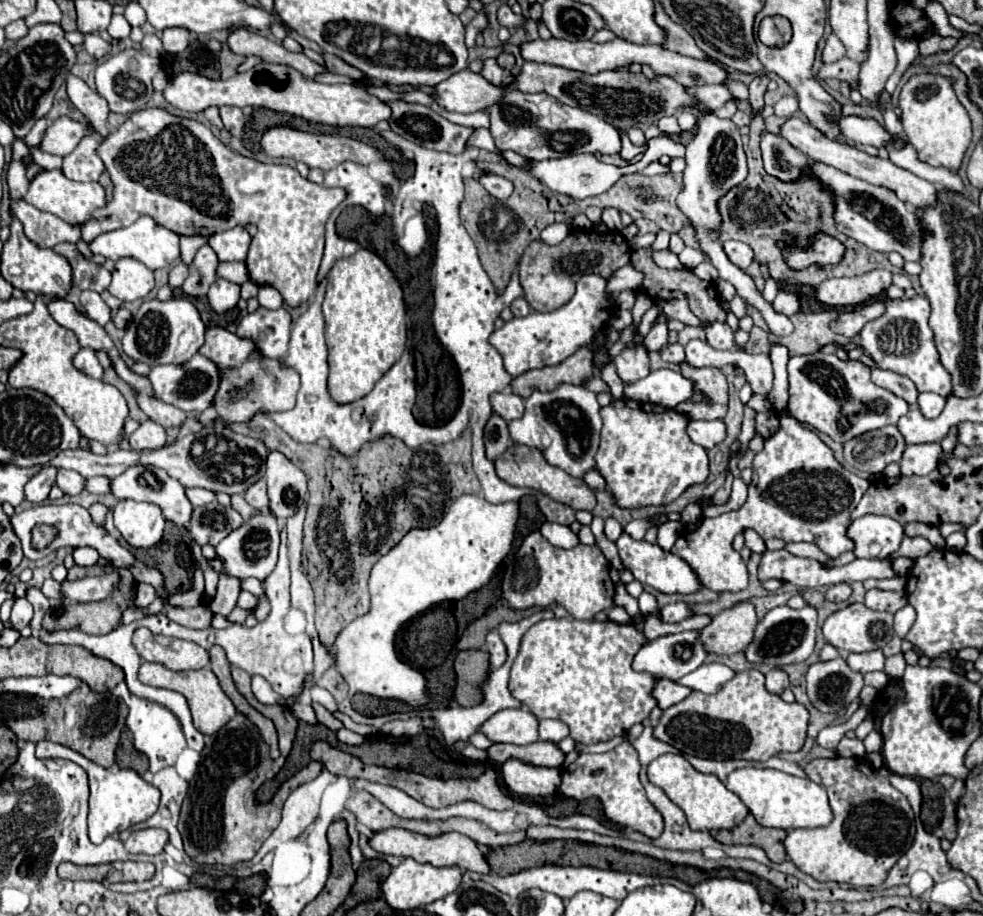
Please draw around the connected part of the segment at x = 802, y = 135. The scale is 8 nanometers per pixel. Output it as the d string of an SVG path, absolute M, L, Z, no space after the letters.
M790 118L786 120L786 124L782 126L780 134L794 146L794 148L800 148L802 152L808 152L808 156L812 156L814 160L820 160L828 166L834 166L842 172L848 172L850 176L856 176L860 180L868 180L870 184L880 184L884 188L890 188L896 192L896 196L900 196L902 202L908 202L916 208L924 208L924 204L932 204L932 200L936 200L936 186L914 176L912 172L904 170L904 168L898 168L894 166L890 160L882 160L878 156L870 156L846 142L840 142L840 140L832 140L828 138L826 134L822 134L816 126L808 124L808 122L802 122L798 118Z

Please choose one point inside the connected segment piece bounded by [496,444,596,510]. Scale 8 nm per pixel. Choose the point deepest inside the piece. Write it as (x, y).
(520, 466)

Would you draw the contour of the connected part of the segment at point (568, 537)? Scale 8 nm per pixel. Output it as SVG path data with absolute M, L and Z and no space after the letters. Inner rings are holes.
M546 522L546 524L542 524L540 532L556 548L574 548L580 542L578 536L568 526L562 526L562 524Z

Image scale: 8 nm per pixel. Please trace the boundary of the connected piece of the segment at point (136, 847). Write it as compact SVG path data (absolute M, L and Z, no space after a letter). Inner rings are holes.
M144 828L130 834L126 840L128 852L142 852L142 854L160 854L168 842L168 832L162 828Z

